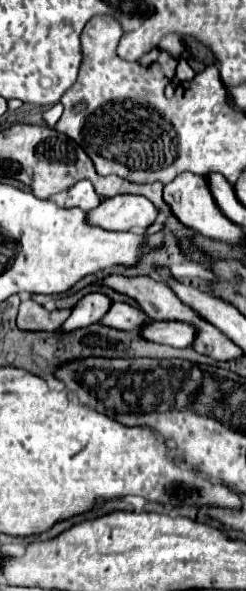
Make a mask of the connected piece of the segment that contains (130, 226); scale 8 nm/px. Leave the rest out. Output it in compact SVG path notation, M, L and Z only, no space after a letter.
M115 195L103 199L87 213L87 223L109 231L143 231L157 217L157 209L141 195Z

